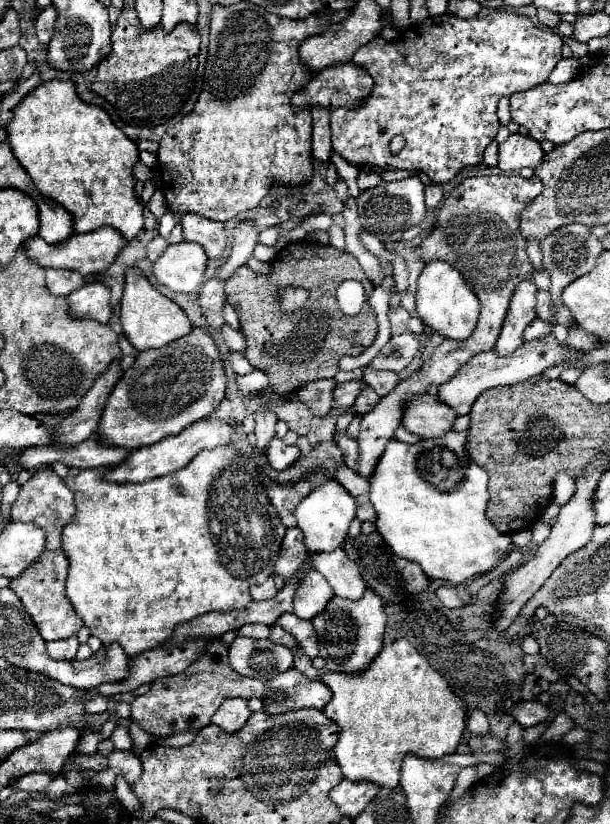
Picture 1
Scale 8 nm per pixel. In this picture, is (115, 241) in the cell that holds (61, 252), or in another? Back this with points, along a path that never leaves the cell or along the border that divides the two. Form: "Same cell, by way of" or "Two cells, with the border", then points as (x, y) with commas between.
Same cell, by way of (79, 253)

